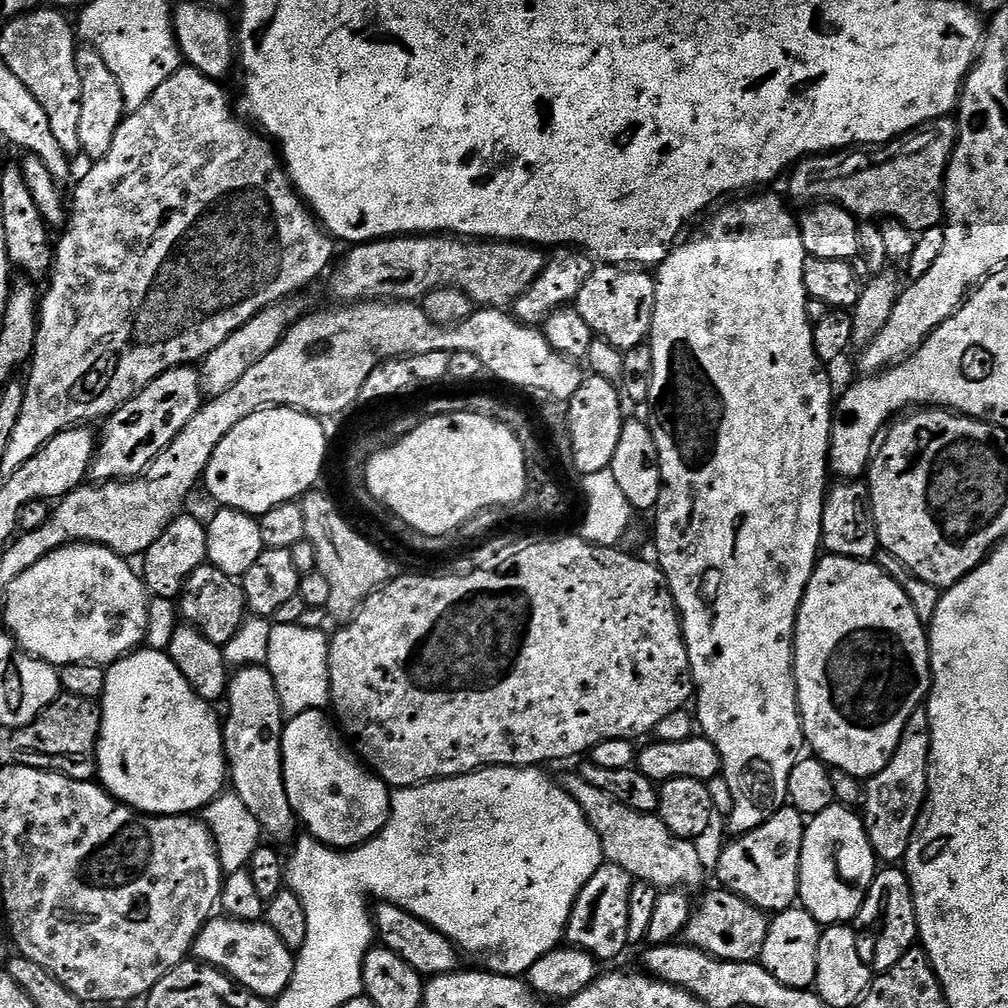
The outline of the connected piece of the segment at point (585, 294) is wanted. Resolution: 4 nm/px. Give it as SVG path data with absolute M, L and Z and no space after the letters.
M601 263L593 267L586 286L578 290L574 307L593 337L610 342L622 353L641 347L651 337L656 309L656 278L651 271L636 266Z

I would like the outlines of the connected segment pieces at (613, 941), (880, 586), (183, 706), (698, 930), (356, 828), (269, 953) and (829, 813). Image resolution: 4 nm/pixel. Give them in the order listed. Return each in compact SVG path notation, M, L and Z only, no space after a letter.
M607 862L586 882L586 886L578 894L578 898L572 907L572 913L568 919L568 931L566 940L573 948L581 948L595 956L597 961L612 960L620 956L624 948L629 947L626 926L630 922L630 890L633 879L622 866L614 866Z
M824 554L817 559L816 568L812 571L810 582L806 586L806 594L800 603L796 615L796 635L794 637L794 671L796 674L796 701L800 704L800 723L804 725L804 739L807 747L813 748L815 755L823 760L832 770L846 770L846 774L854 774L867 778L878 774L886 762L894 754L898 742L902 738L902 730L906 730L906 722L910 722L910 714L918 710L927 701L932 691L932 655L928 649L928 633L926 626L918 618L906 590L893 576L888 576L874 562L842 558Z
M144 646L107 665L104 695L98 707L100 741L96 747L96 770L99 783L114 799L149 816L183 816L204 809L225 791L230 769L224 754L221 717L216 717L212 709L215 707L182 678L182 670L174 666L167 651Z
M716 886L695 905L690 922L682 937L683 943L706 954L716 956L720 960L730 962L756 962L762 954L762 946L766 946L766 934L770 923L769 913L754 906L746 898L729 892L723 886Z
M320 710L306 712L285 723L280 741L286 794L297 821L317 841L337 850L357 848L383 830L392 809L390 789L349 751L337 725L323 715Z
M213 918L204 925L196 939L194 956L197 961L228 973L241 988L265 998L282 995L292 977L294 963L293 949L285 946L268 924L244 924L241 920L227 918Z
M837 802L807 821L800 859L798 900L822 926L851 925L859 917L877 871L878 857L859 811Z

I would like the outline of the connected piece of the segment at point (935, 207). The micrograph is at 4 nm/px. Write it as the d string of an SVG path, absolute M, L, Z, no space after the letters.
M945 118L932 120L923 128L883 145L882 152L888 156L880 157L876 150L809 156L795 165L787 195L801 200L804 206L832 201L857 218L901 220L919 234L937 227L945 219L944 179L957 139L957 121Z

